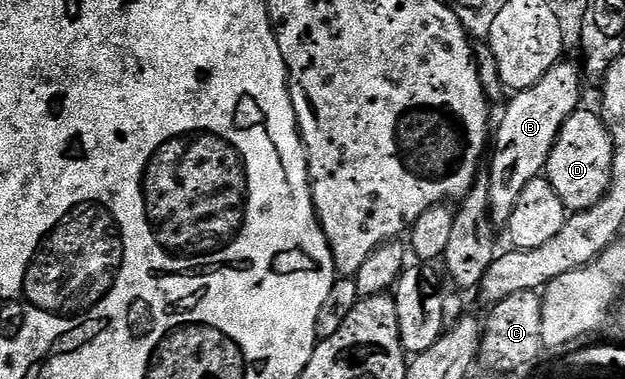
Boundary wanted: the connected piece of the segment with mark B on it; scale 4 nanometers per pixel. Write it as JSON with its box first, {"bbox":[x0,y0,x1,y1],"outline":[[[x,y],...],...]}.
{"bbox":[486,61,585,224],"outline":[[[560,61],[542,80],[538,80],[538,84],[515,91],[511,95],[512,103],[510,98],[503,107],[500,127],[494,130],[494,146],[500,151],[486,168],[490,180],[490,212],[493,222],[497,224],[508,223],[510,216],[514,216],[514,208],[518,208],[518,199],[522,197],[526,184],[547,171],[550,152],[562,132],[562,124],[566,124],[574,111],[581,109],[580,97],[584,94],[585,79],[581,67],[568,61]]]}

